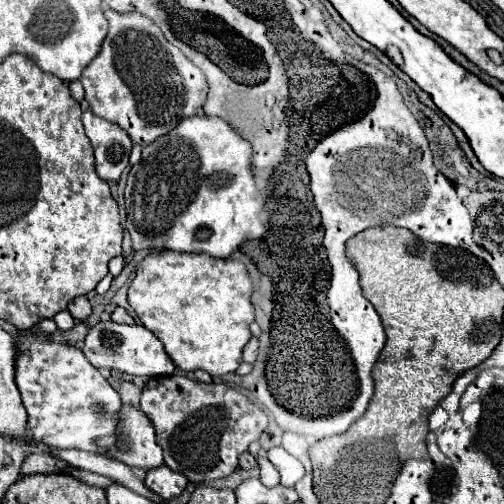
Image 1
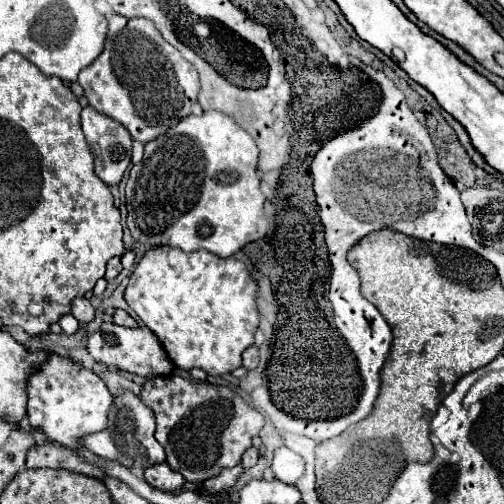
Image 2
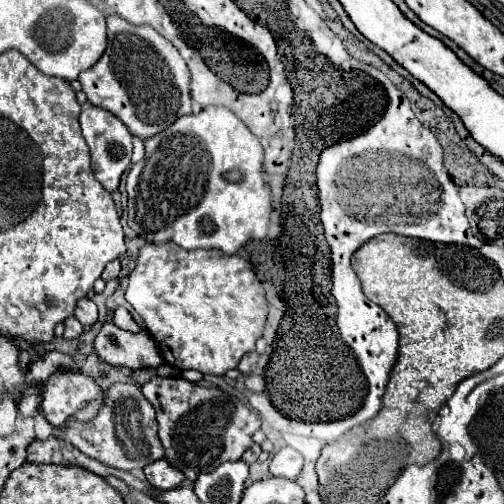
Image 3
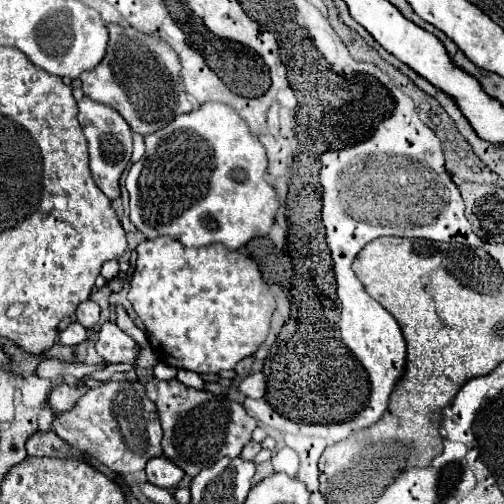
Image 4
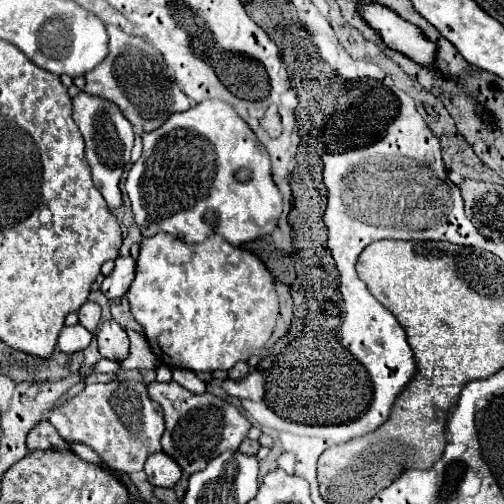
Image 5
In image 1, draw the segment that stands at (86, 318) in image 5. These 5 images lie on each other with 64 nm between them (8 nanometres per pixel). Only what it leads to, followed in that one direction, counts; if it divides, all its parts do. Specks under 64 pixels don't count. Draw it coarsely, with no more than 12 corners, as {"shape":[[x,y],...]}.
{"shape":[[86,296],[74,298],[70,314],[80,322],[92,314]]}

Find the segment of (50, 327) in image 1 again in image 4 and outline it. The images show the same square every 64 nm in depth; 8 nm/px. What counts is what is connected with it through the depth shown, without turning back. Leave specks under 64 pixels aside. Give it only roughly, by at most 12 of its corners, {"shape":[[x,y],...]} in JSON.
{"shape":[[62,384],[50,394],[54,412],[64,412],[86,392],[86,386]]}

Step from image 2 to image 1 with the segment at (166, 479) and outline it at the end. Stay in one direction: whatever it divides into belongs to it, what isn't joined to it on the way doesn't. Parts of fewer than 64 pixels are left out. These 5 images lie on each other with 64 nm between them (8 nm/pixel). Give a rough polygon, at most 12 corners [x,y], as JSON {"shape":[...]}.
{"shape":[[168,466],[152,468],[146,486],[164,500],[178,496],[186,476]]}

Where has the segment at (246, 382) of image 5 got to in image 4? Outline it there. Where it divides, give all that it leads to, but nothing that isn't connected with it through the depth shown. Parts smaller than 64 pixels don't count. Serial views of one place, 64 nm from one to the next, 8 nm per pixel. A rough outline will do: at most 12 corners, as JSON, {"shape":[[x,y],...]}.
{"shape":[[262,372],[240,380],[238,390],[248,398],[264,398]]}

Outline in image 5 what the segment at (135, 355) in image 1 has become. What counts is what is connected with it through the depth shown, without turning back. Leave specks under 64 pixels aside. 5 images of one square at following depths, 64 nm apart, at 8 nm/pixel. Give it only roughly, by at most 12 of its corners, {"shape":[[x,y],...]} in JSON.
{"shape":[[104,322],[96,334],[104,358],[124,360],[130,340],[118,322]]}

